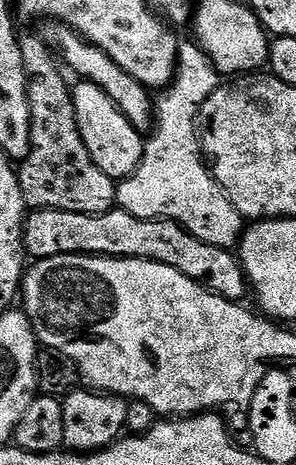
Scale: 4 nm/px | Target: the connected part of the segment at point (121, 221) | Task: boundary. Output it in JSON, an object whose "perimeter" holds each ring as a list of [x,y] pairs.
{"perimeter":[[[113,207],[109,213],[71,213],[57,209],[29,212],[24,226],[24,248],[32,259],[53,257],[63,253],[91,253],[94,257],[141,257],[147,261],[166,263],[182,275],[194,279],[228,301],[239,302],[246,293],[244,266],[239,256],[219,249],[190,235],[177,221],[147,221]]]}

